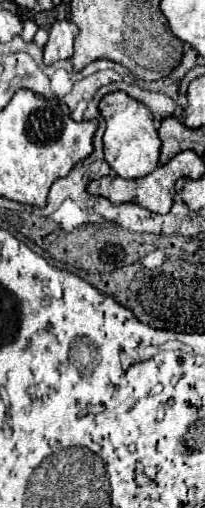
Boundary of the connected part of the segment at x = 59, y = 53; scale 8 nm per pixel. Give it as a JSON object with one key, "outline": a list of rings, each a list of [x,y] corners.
{"outline":[[[60,20],[60,22],[54,22],[48,32],[50,32],[50,38],[44,46],[44,64],[54,64],[58,60],[72,58],[76,26],[70,20]]]}

